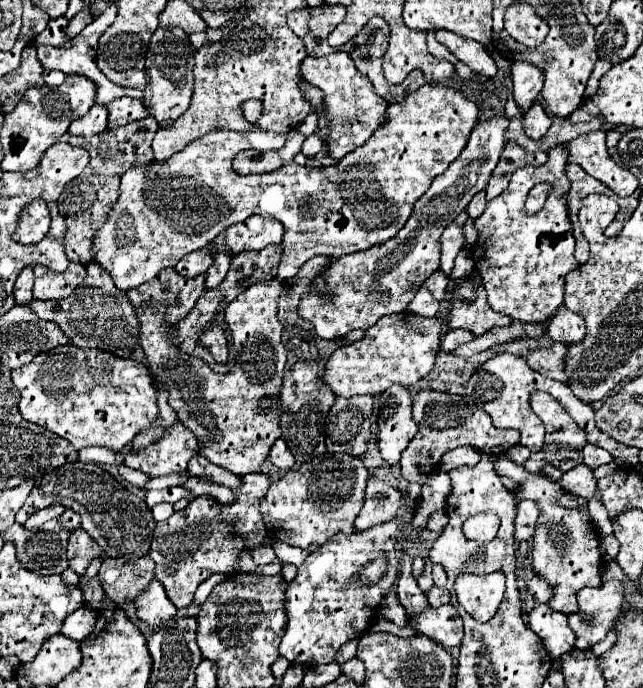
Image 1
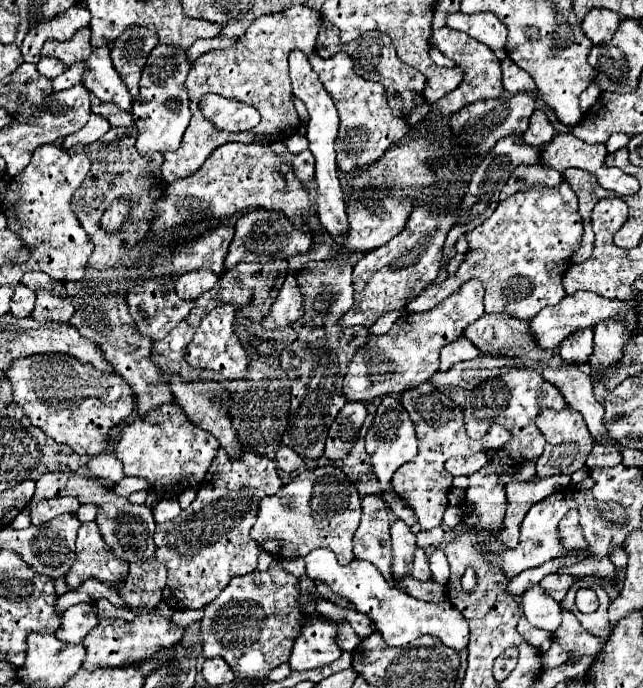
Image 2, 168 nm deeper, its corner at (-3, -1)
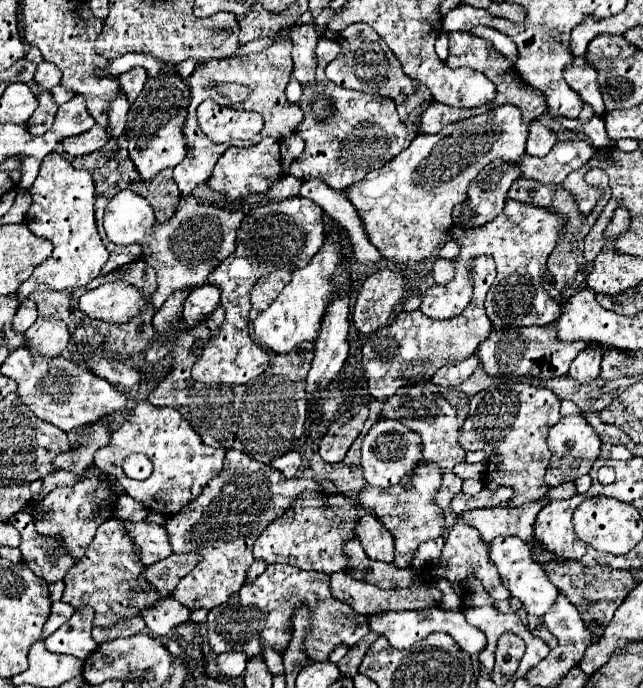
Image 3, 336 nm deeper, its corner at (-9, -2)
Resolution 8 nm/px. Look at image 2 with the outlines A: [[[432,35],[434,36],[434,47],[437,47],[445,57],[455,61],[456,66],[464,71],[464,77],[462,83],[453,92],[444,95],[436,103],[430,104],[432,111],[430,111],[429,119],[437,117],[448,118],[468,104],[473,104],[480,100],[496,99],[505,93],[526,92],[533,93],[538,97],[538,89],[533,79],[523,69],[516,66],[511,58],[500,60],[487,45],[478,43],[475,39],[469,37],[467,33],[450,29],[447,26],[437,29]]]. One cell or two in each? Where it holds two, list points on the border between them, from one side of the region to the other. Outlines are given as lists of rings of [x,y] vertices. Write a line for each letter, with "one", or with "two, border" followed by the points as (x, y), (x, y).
A: two, border (500, 60), (500, 82), (505, 92)

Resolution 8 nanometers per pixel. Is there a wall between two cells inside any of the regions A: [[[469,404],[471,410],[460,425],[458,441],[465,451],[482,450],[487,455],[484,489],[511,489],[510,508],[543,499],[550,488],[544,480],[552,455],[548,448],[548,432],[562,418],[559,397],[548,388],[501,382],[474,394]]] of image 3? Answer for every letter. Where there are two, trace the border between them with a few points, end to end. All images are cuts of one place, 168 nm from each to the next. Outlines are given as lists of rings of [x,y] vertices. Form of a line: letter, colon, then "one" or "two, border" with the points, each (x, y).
A: one

